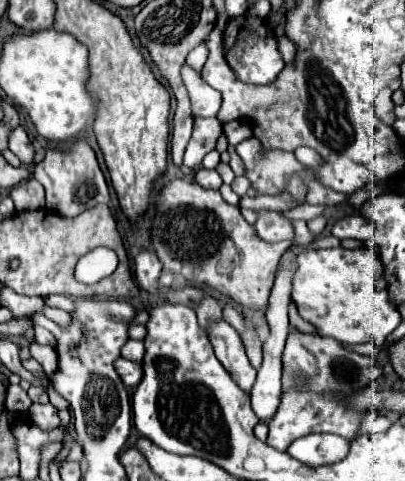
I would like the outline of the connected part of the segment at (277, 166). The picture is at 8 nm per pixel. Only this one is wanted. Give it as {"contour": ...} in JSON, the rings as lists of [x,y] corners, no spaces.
{"contour":[[[249,137],[235,145],[235,151],[245,163],[247,179],[263,195],[283,193],[285,179],[289,175],[303,175],[307,169],[295,159],[293,153],[261,153],[261,143],[255,137]]]}

